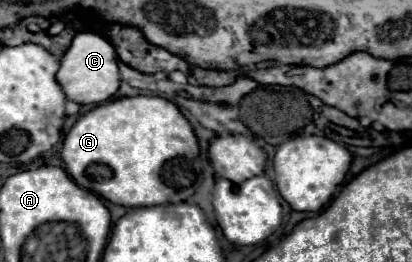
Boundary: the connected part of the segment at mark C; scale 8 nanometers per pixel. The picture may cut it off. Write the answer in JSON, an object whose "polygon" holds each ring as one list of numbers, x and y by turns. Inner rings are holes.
{"polygon":[[79,32,67,52,61,56,61,66,55,78,67,100,77,104,101,104,109,100,119,90,119,66,113,44,95,32]]}

